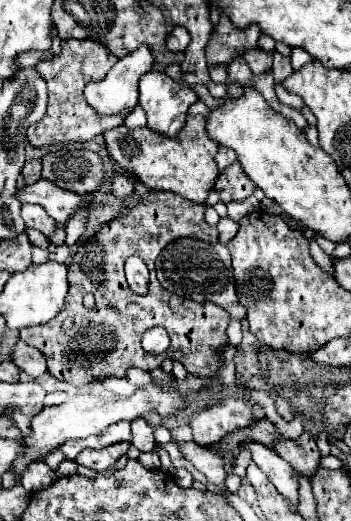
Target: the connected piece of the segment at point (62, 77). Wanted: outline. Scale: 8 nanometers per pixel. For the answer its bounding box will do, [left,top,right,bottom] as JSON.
[27,40,123,146]

